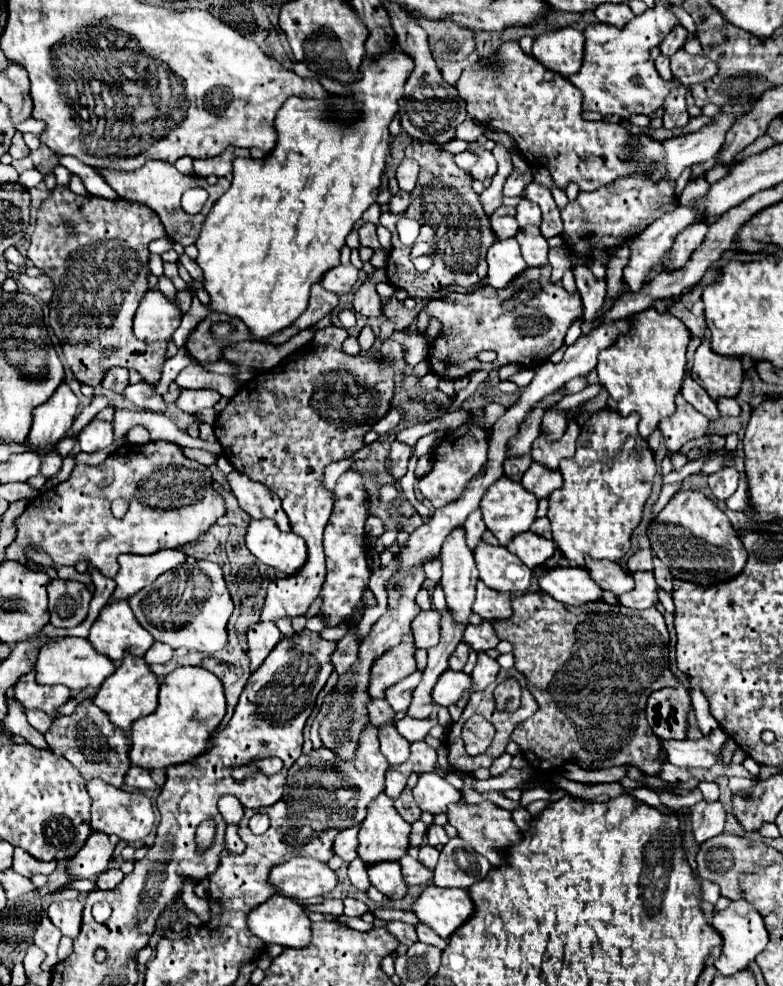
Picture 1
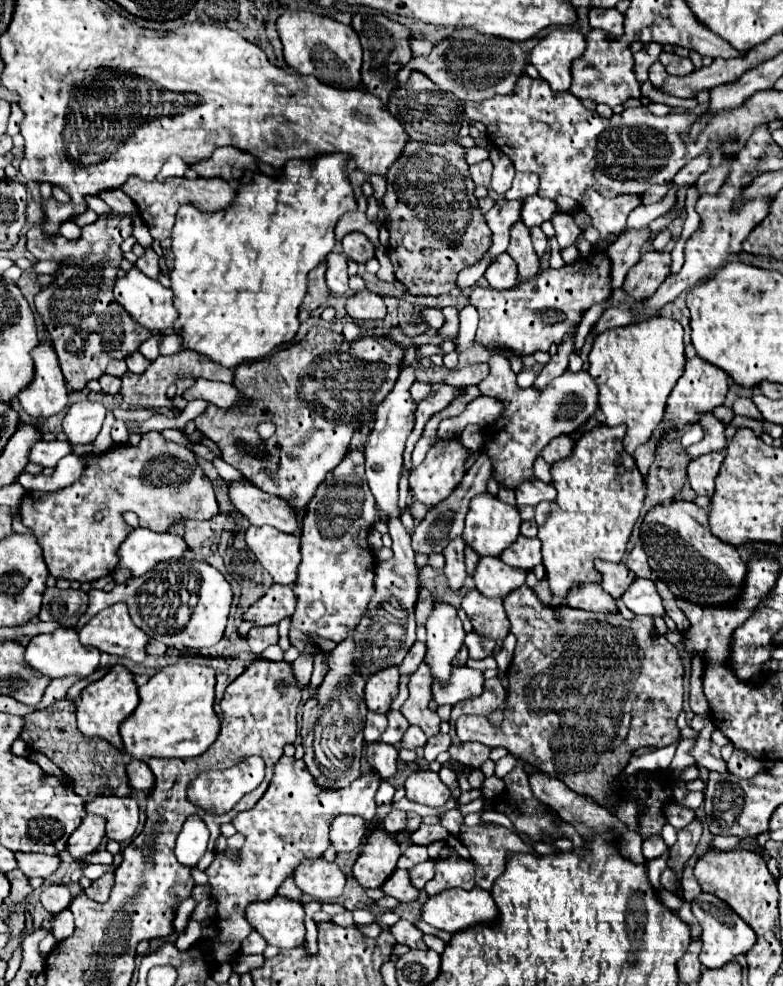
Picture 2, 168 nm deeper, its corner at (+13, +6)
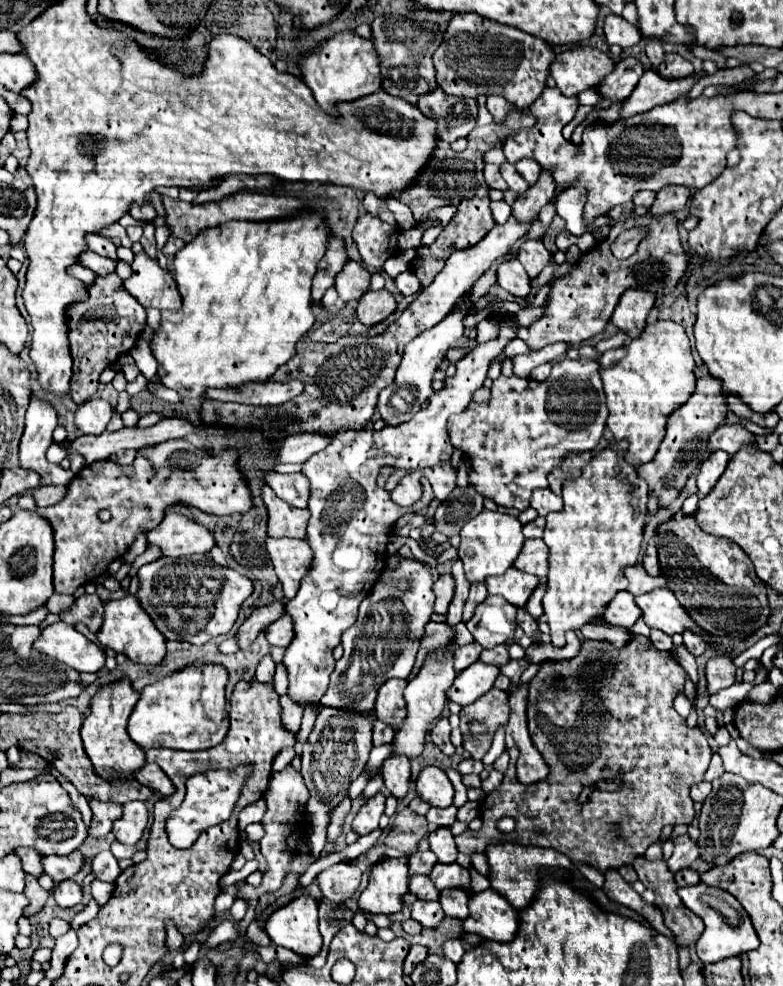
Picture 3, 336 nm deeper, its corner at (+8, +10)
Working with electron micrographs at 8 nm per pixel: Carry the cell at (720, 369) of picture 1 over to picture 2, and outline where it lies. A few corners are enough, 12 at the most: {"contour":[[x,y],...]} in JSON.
{"contour":[[687,359],[667,399],[663,429],[697,423],[723,405],[729,375]]}

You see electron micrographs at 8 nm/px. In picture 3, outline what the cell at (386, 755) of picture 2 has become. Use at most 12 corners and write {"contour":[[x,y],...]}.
{"contour":[[392,755],[384,761],[384,785],[404,799],[410,783],[410,761]]}

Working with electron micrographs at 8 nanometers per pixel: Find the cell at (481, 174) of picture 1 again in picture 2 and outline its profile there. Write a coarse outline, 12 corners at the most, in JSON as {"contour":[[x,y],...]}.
{"contour":[[491,161],[469,165],[475,185],[489,187]]}

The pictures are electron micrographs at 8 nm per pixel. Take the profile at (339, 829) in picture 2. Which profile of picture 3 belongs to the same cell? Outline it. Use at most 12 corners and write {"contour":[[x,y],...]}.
{"contour":[[376,793],[354,817],[360,835],[374,831],[384,813],[386,795]]}

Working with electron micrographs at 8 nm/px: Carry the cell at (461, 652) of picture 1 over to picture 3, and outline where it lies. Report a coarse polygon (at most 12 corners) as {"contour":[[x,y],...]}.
{"contour":[[480,643],[458,647],[454,653],[454,669],[460,673],[478,661]]}

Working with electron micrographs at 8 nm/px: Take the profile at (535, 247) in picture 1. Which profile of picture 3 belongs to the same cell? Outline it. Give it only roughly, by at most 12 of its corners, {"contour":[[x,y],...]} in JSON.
{"contour":[[526,239],[518,251],[530,279],[550,263],[552,253],[538,239]]}

